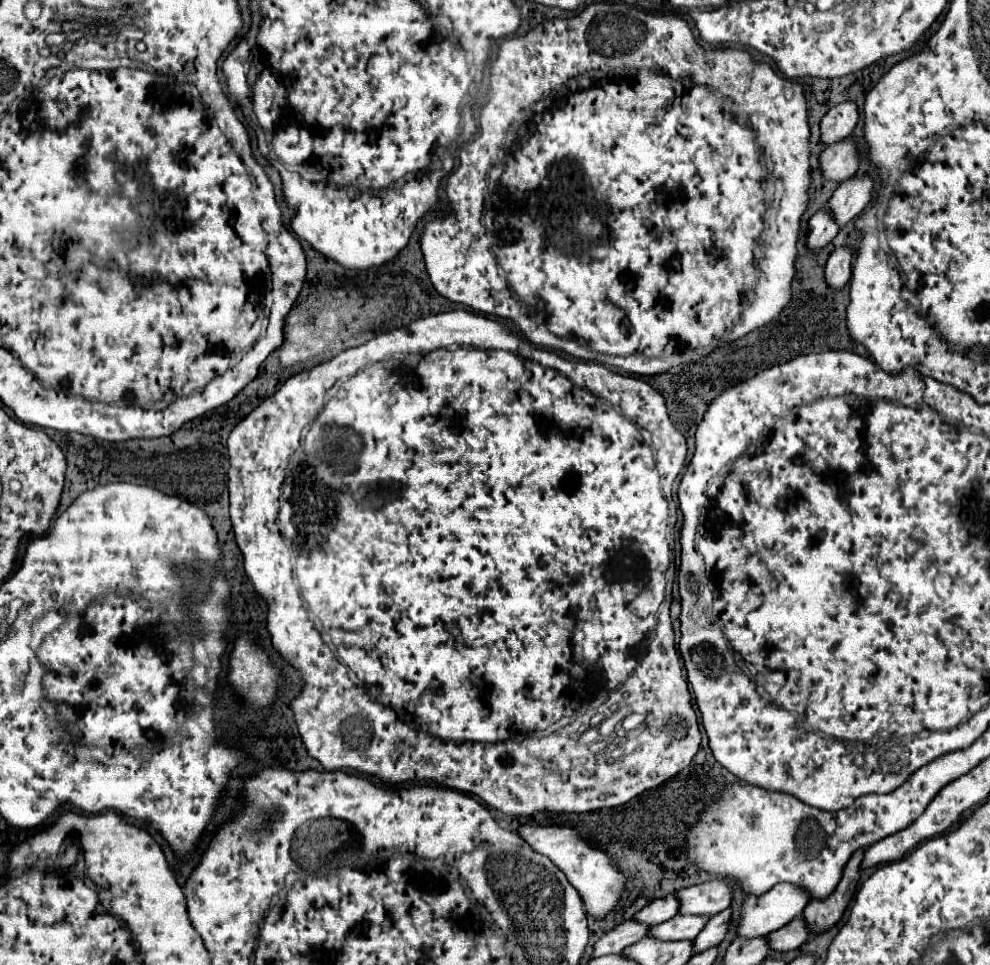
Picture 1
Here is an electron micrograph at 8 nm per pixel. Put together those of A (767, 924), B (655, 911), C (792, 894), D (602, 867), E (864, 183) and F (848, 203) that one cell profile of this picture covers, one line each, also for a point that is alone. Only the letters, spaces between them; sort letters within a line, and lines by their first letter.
A C
B
D
E F

